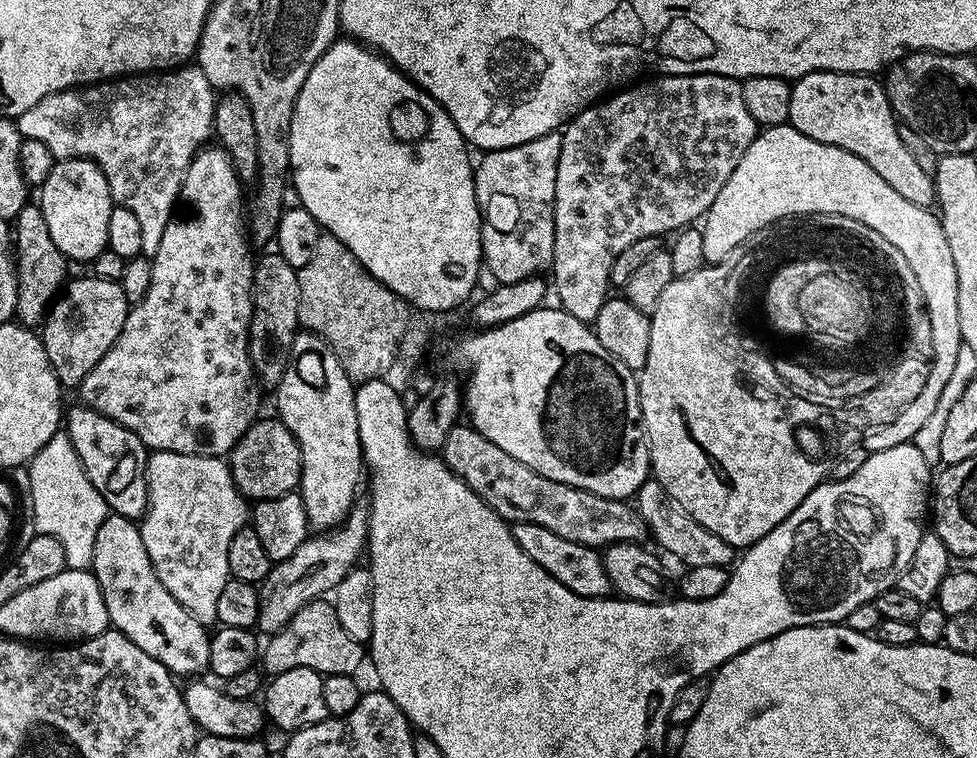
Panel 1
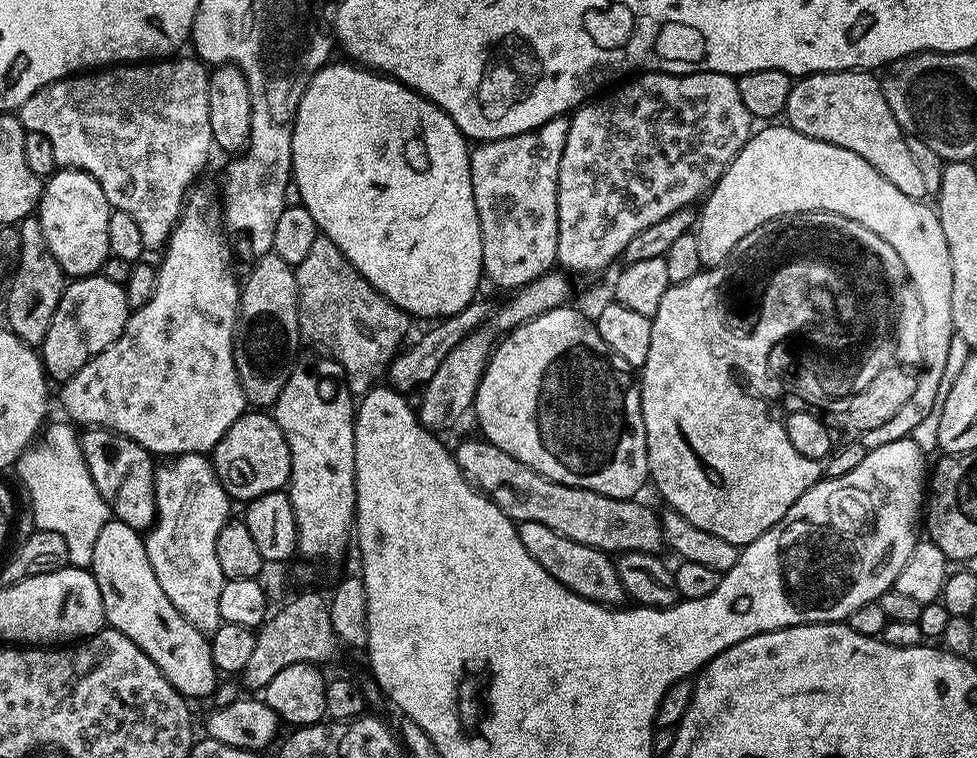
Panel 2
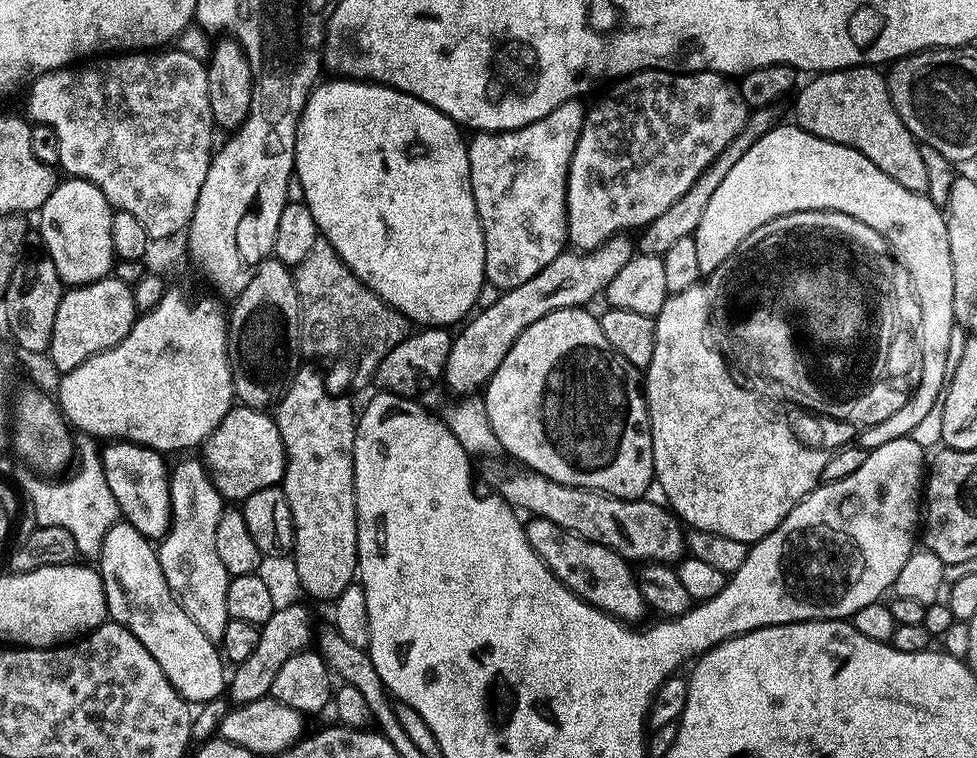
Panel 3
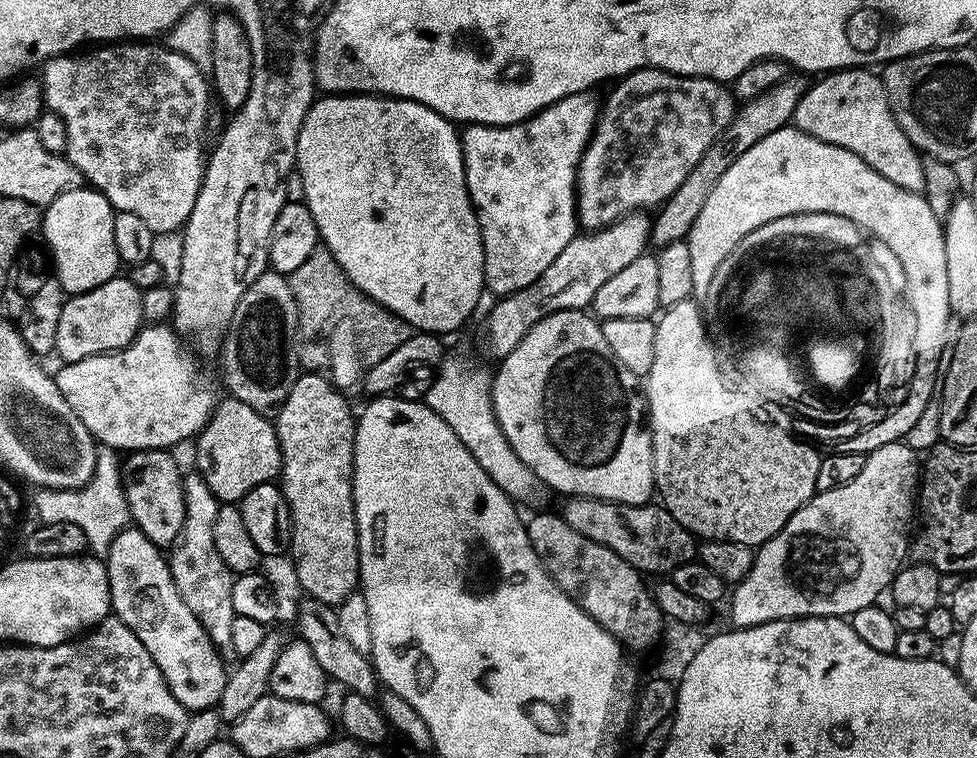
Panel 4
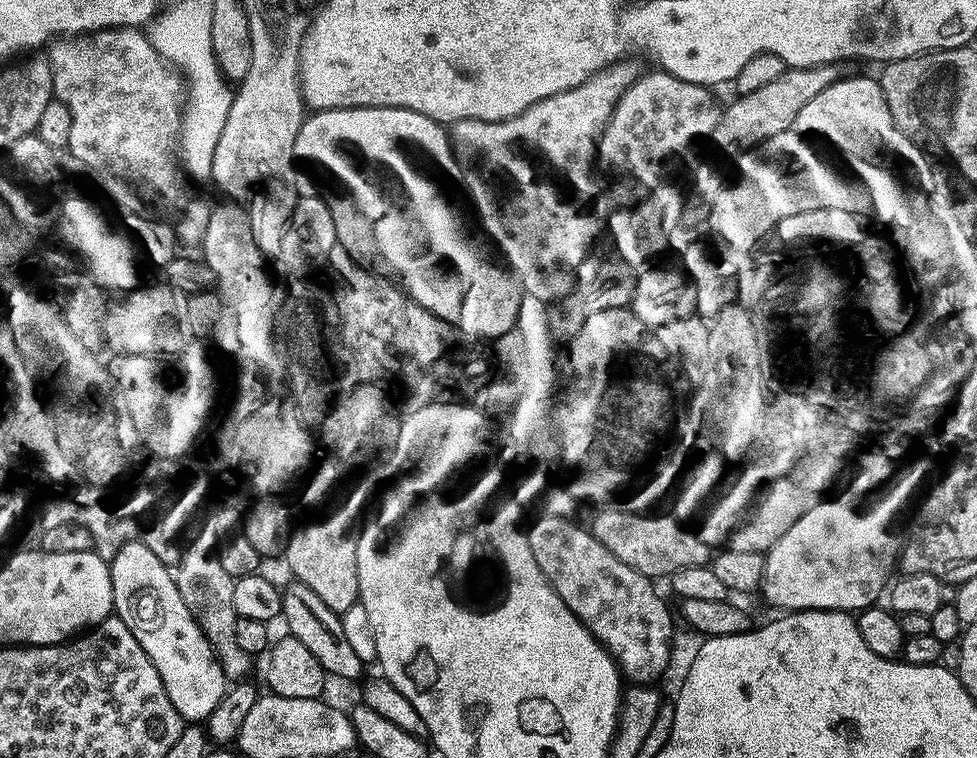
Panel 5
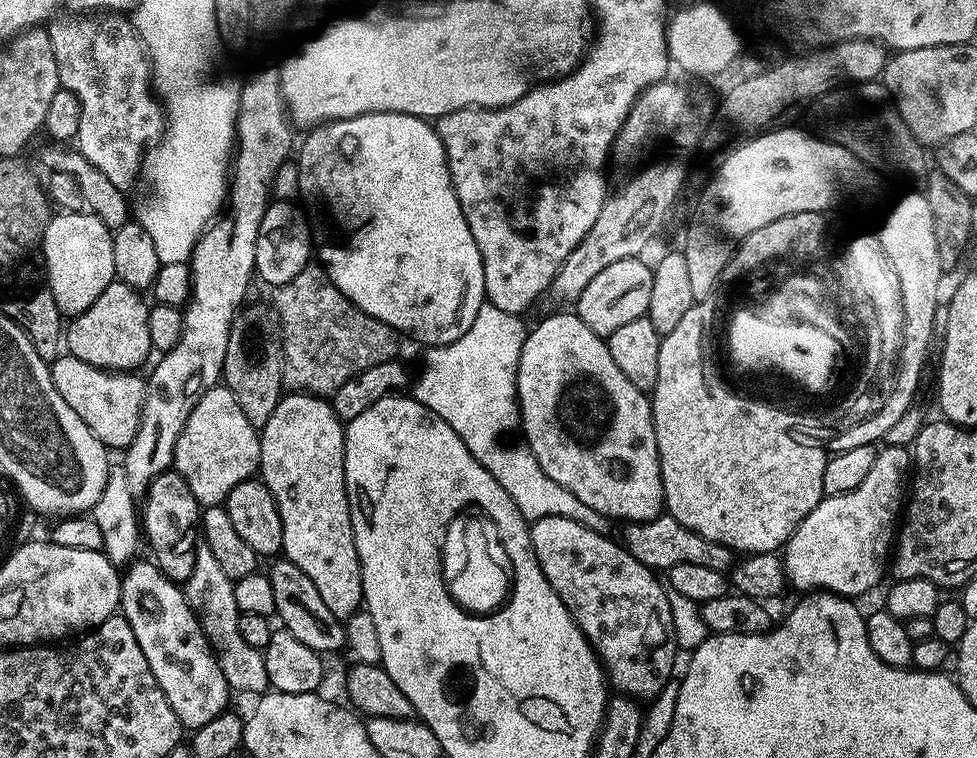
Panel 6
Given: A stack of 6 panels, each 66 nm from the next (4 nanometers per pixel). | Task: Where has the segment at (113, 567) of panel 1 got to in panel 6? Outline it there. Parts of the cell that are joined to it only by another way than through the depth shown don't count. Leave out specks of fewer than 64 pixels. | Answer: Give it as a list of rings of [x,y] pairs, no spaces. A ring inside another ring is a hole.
[[[139,560],[129,563],[126,568],[128,573],[126,571],[123,573],[120,581],[119,611],[126,618],[126,622],[130,622],[130,630],[134,630],[134,638],[138,638],[138,646],[142,646],[142,654],[146,654],[146,662],[150,662],[150,670],[162,694],[166,694],[166,702],[170,702],[181,725],[188,730],[201,728],[229,707],[228,684],[222,676],[216,656],[204,637],[203,630],[200,629],[196,614],[189,606],[181,585],[168,580],[154,563]]]

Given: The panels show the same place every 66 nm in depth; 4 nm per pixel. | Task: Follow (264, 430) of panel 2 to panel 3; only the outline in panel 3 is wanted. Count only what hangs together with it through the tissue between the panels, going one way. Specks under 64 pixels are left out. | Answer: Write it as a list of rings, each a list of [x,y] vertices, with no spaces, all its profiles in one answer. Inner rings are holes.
[[[234,406],[226,413],[216,429],[204,439],[202,445],[202,465],[207,472],[208,479],[217,494],[225,501],[236,500],[242,502],[260,490],[275,488],[281,483],[284,475],[284,448],[276,431],[276,425],[271,415],[247,406]]]

